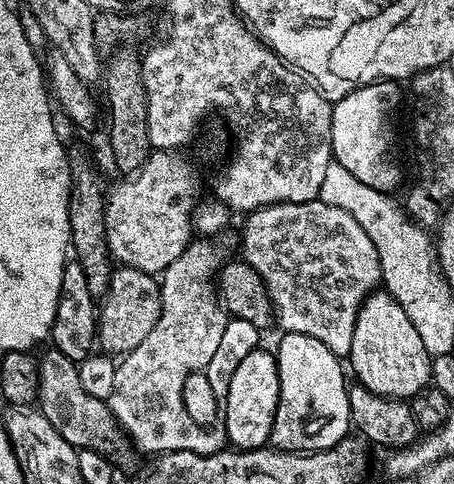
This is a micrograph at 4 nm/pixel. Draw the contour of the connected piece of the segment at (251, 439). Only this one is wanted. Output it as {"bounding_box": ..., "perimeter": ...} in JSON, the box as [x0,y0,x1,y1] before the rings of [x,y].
{"bounding_box":[224,349,280,451],"perimeter":[[[259,349],[248,353],[240,361],[236,373],[232,373],[232,385],[228,385],[228,397],[224,404],[224,434],[231,448],[251,451],[270,443],[272,425],[276,421],[276,409],[280,401],[280,377],[278,360],[273,350]]]}

